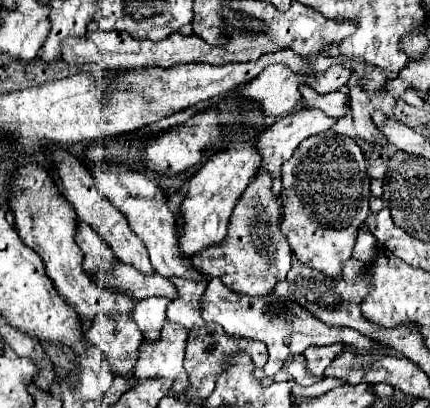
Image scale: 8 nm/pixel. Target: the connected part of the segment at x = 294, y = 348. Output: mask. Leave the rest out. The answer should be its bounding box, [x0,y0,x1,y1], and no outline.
[203,278,385,376]

